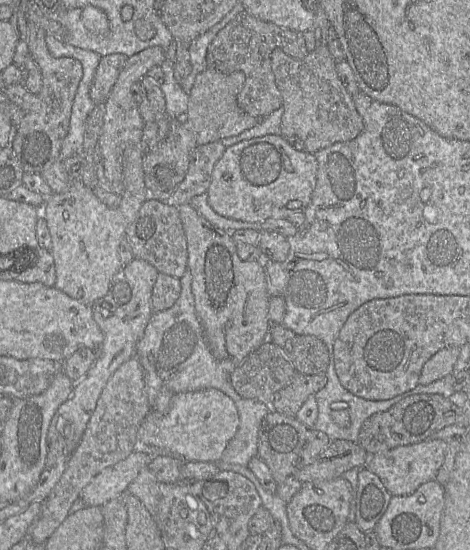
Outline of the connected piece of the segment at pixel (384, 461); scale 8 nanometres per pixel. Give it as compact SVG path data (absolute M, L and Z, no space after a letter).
M423 440L369 455L366 467L380 478L392 496L410 495L414 493L421 484L435 479L439 468L444 462L446 449L446 440Z

